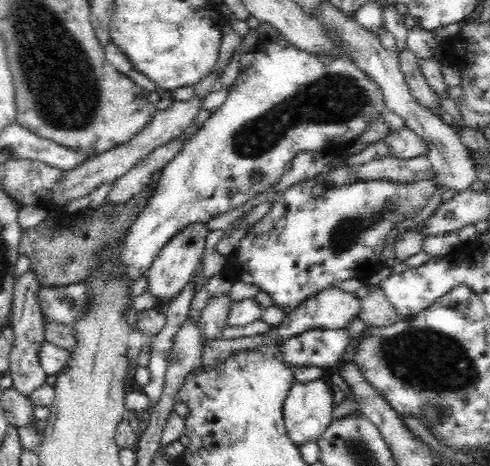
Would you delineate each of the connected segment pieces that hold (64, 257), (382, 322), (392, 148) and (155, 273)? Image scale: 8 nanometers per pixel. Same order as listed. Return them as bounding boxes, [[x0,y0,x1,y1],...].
[[19,169,162,288],[359,286,400,328],[383,128,428,160],[146,223,208,305]]

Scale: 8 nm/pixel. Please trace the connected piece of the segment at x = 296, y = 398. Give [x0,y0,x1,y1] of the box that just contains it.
[283,379,337,447]

